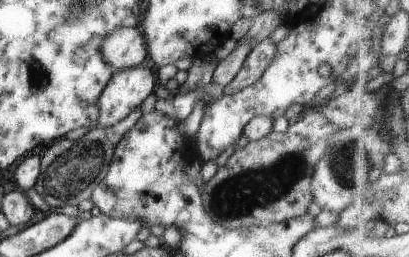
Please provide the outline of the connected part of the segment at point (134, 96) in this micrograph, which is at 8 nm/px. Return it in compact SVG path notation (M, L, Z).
M145 65L114 71L97 99L97 125L107 128L124 119L154 87L154 77Z

